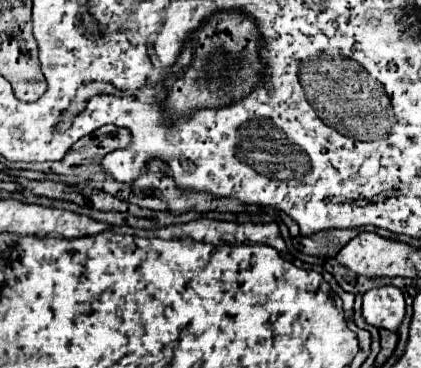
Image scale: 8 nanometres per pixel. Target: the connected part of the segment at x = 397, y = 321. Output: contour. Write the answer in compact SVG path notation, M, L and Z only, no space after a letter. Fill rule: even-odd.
M375 287L363 295L363 319L381 329L397 331L405 317L405 299L403 293L393 287Z

